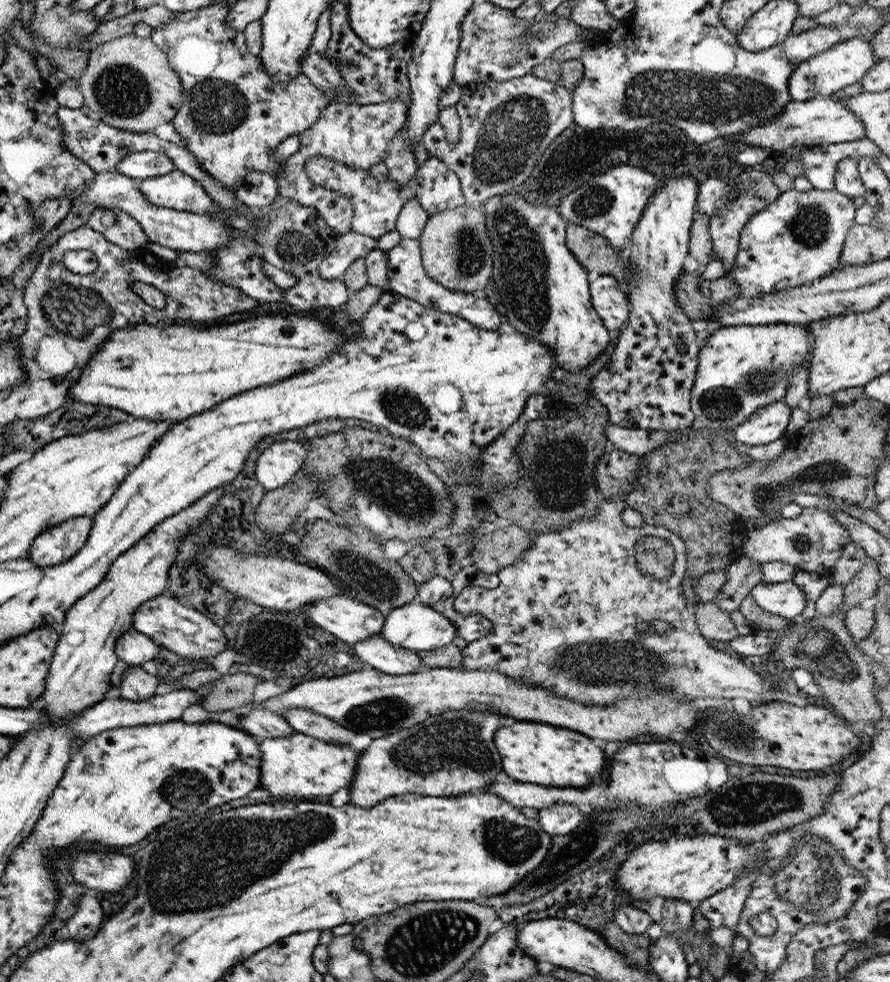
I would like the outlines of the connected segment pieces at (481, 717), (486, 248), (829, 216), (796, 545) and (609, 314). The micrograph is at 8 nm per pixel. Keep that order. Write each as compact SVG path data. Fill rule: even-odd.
M448 710L427 718L412 728L374 739L357 760L350 789L350 803L356 807L374 807L382 801L401 795L458 796L486 788L494 776L502 772L501 757L493 736L502 724L510 723L504 716L492 712L470 712L469 710Z
M460 206L429 215L419 238L421 261L428 276L453 291L472 293L482 290L493 273L494 249L482 209Z
M792 188L782 191L774 203L754 214L742 228L736 262L726 275L738 283L739 296L742 298L772 294L785 288L811 284L823 276L828 276L839 268L839 258L843 253L848 230L854 224L856 212L852 200L837 190L812 188L807 192L797 192Z
M807 507L796 518L777 515L762 521L757 528L749 531L743 548L744 556L759 563L779 560L804 572L820 572L823 568L831 569L851 541L849 532L834 515L822 509Z
M595 275L589 281L590 302L610 334L627 323L630 305L615 276Z

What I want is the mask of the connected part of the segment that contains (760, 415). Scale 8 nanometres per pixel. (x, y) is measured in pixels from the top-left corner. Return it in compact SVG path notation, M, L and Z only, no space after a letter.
M784 400L757 408L748 418L732 429L736 440L743 445L760 446L787 434L791 408Z

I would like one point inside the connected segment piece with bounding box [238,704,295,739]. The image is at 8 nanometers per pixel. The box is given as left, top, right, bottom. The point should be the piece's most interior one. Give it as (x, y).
(261, 722)

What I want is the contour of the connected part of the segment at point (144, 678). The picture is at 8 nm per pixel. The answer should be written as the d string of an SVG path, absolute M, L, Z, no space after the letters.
M128 666L120 679L118 690L124 700L144 700L156 695L159 678L148 674L141 667Z

